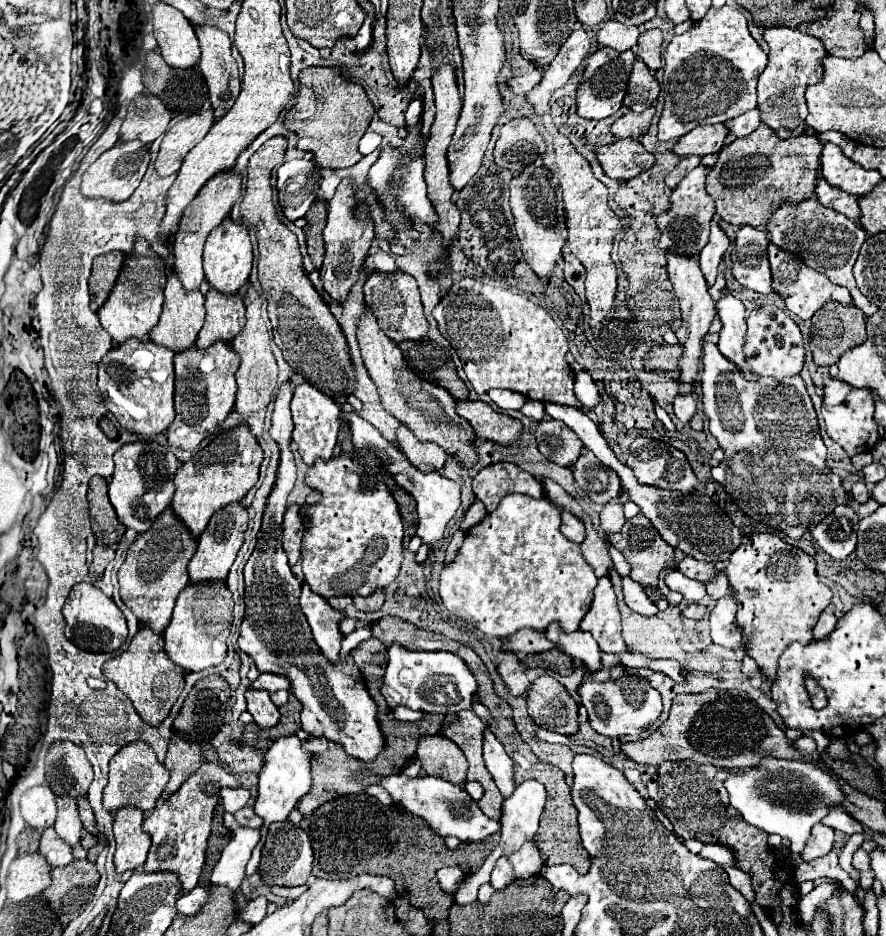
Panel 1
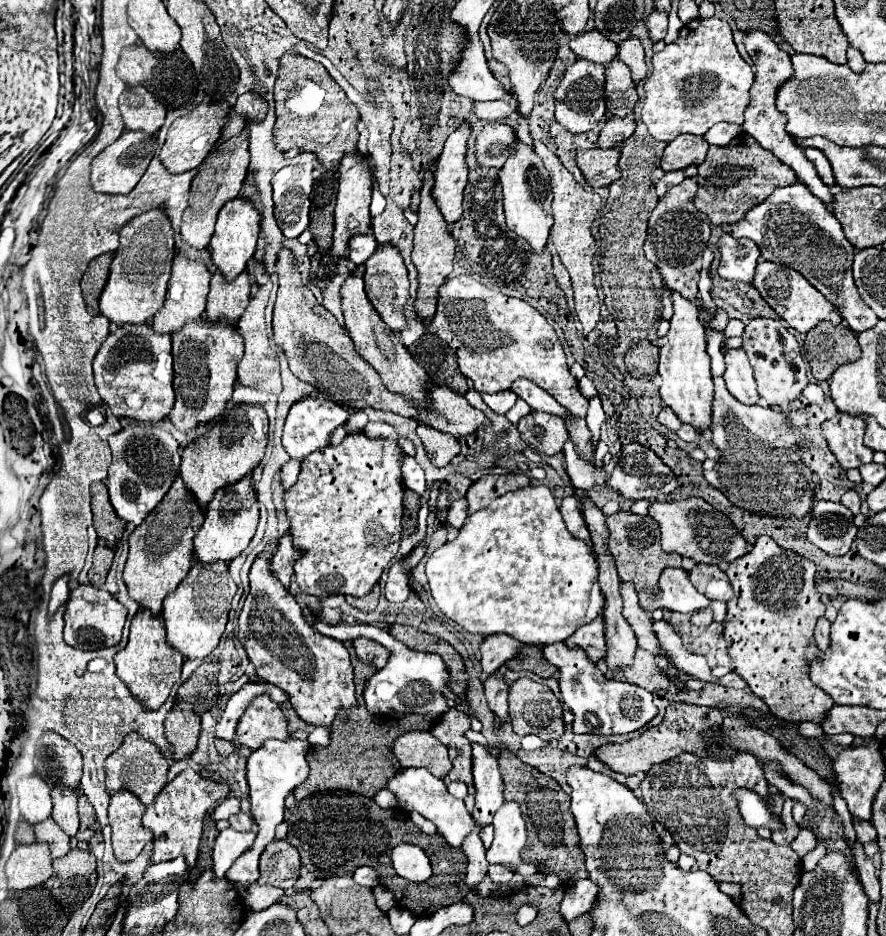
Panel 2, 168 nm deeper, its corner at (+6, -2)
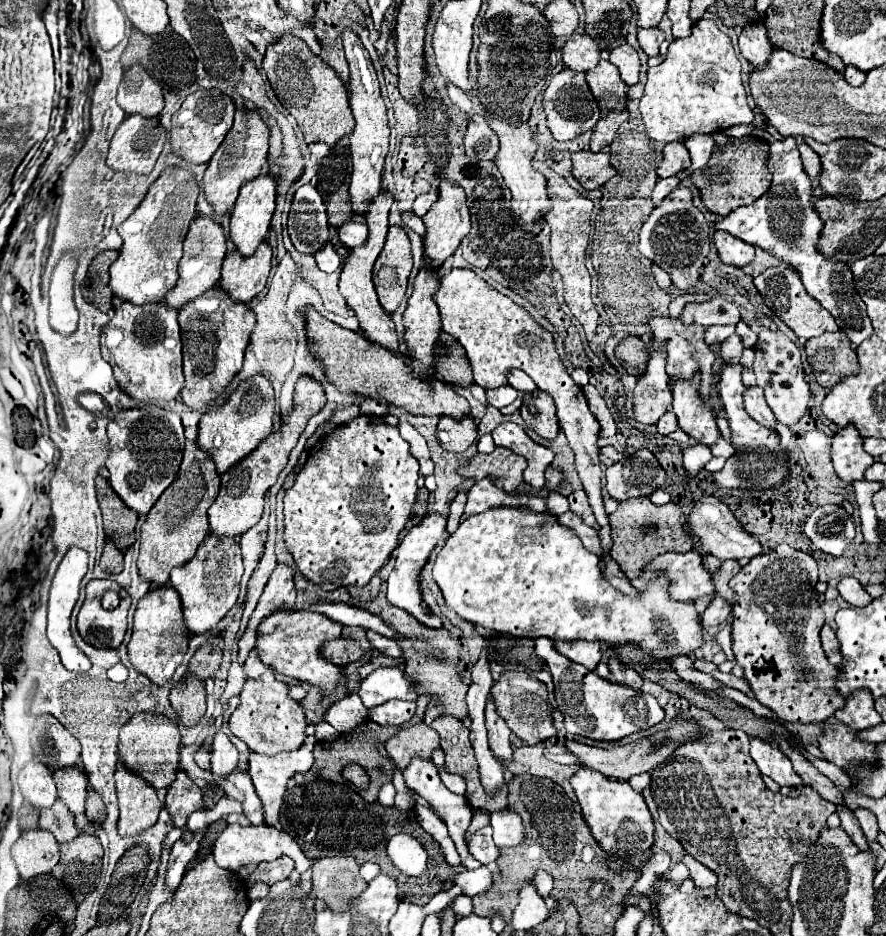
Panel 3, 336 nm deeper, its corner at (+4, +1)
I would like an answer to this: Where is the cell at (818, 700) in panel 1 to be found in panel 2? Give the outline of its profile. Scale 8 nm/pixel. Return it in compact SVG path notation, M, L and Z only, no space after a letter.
M759 537L751 551L747 551L741 559L729 563L725 573L733 585L733 599L727 601L723 637L727 641L729 657L735 665L735 671L747 681L757 697L765 699L773 715L793 723L821 723L835 703L821 687L817 687L809 679L809 661L817 659L819 655L813 639L813 629L817 617L825 613L821 595L815 589L815 563L793 551L781 549L771 537Z

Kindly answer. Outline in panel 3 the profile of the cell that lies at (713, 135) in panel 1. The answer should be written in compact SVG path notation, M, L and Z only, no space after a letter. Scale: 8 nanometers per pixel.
M669 142L663 148L663 160L661 160L659 168L657 168L657 176L659 178L675 176L675 174L683 172L689 164L691 164L691 158L689 158L689 152L687 152L685 144L681 144L681 142Z

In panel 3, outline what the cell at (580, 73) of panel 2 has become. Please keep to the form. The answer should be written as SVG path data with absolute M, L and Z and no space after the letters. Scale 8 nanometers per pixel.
M569 68L555 74L543 94L543 108L547 114L547 128L555 140L573 140L575 136L593 130L597 120L601 118L599 106L585 82L583 72L573 72Z

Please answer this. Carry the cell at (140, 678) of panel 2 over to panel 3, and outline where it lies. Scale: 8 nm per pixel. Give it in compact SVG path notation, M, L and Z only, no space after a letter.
M165 584L163 588L149 590L137 604L133 636L129 642L129 660L131 664L143 672L151 682L163 686L171 680L175 668L181 664L183 654L187 652L189 632L187 624L183 624L183 608L179 604L179 594L175 588Z

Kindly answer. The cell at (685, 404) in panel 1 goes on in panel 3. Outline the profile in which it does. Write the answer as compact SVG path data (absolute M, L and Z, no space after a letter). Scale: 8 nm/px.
M665 412L665 414L661 416L661 420L657 422L657 432L663 434L663 436L667 436L667 434L671 434L671 432L675 432L675 430L677 430L675 414L673 414L673 412Z

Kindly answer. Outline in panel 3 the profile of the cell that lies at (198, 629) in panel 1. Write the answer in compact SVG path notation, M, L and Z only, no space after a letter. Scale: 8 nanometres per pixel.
M207 536L197 554L183 566L171 570L171 586L179 592L183 602L185 622L191 634L209 632L237 602L239 584L243 576L243 556L239 542L219 540L219 536Z

